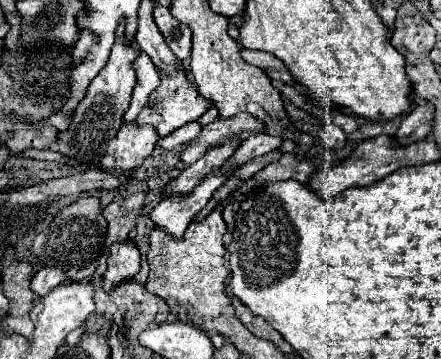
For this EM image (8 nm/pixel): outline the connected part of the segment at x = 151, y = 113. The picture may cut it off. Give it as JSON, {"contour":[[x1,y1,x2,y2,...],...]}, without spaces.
{"contour":[[174,72,174,74,160,74,162,76,162,82,160,86,154,90,154,94,150,94,150,100,148,104,144,106,144,110,138,114,136,118,136,124,138,126,144,126,144,124,150,124,156,128,156,132,160,136,166,136,170,132,174,132,176,128,188,124,188,122,194,122,198,120,208,108,210,108,210,102,206,98,202,98,198,94,198,90,192,86,192,82,184,76,184,72]]}

